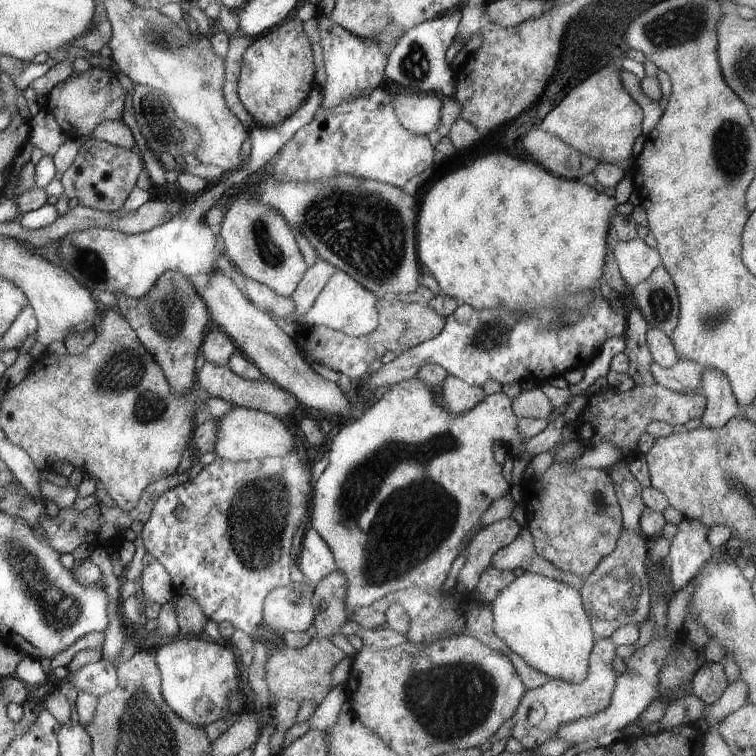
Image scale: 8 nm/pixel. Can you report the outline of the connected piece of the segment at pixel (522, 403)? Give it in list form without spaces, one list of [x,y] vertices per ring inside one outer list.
[[[535,384],[525,386],[521,390],[521,394],[511,400],[511,408],[513,408],[513,416],[517,416],[517,420],[521,420],[521,418],[545,420],[551,414],[551,410],[555,410],[549,404],[549,400],[543,396],[541,388],[537,388]]]

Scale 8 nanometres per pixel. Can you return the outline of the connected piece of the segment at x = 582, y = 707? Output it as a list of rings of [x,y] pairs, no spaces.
[[[611,638],[597,640],[589,654],[587,676],[579,684],[569,684],[563,680],[549,680],[541,688],[529,690],[513,714],[511,738],[521,742],[523,750],[535,750],[543,742],[553,740],[559,726],[589,718],[589,716],[609,708],[611,696],[613,696],[613,690],[617,684],[617,672],[611,668],[611,660],[615,658],[615,648],[617,648],[617,644]]]

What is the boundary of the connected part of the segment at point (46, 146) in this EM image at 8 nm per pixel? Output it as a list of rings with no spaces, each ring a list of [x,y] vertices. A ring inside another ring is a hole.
[[[39,108],[39,112],[31,116],[29,124],[31,124],[31,146],[39,148],[43,156],[53,158],[53,154],[63,144],[63,132],[61,132],[63,128],[59,128],[53,114],[49,114],[45,108]]]

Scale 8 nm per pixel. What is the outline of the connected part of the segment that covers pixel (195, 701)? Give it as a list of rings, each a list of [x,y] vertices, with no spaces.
[[[203,636],[199,638],[173,638],[171,644],[161,646],[155,654],[155,662],[161,672],[161,694],[163,700],[171,706],[171,710],[189,724],[205,728],[207,724],[215,724],[217,718],[227,718],[227,710],[231,698],[239,694],[237,682],[237,658],[227,646],[221,642],[207,642]]]

